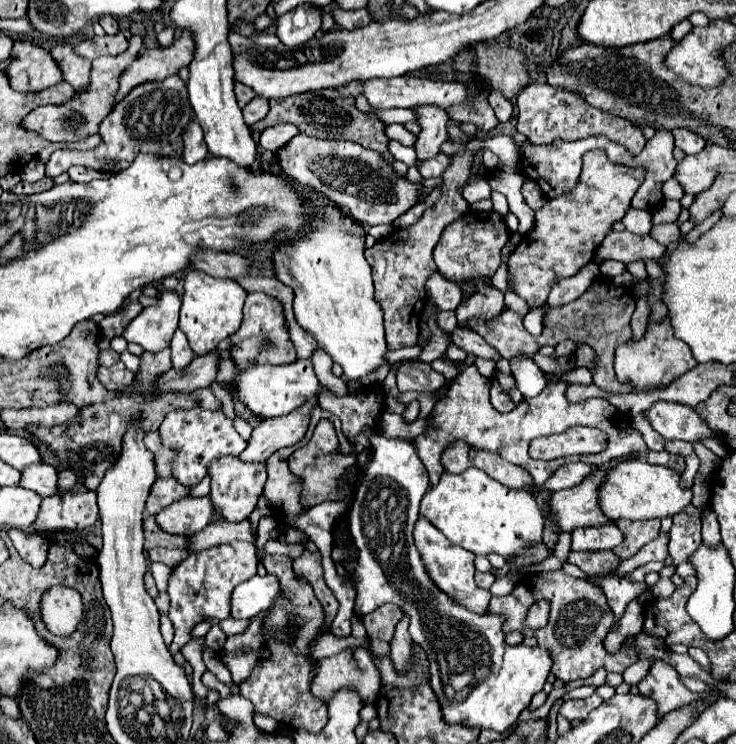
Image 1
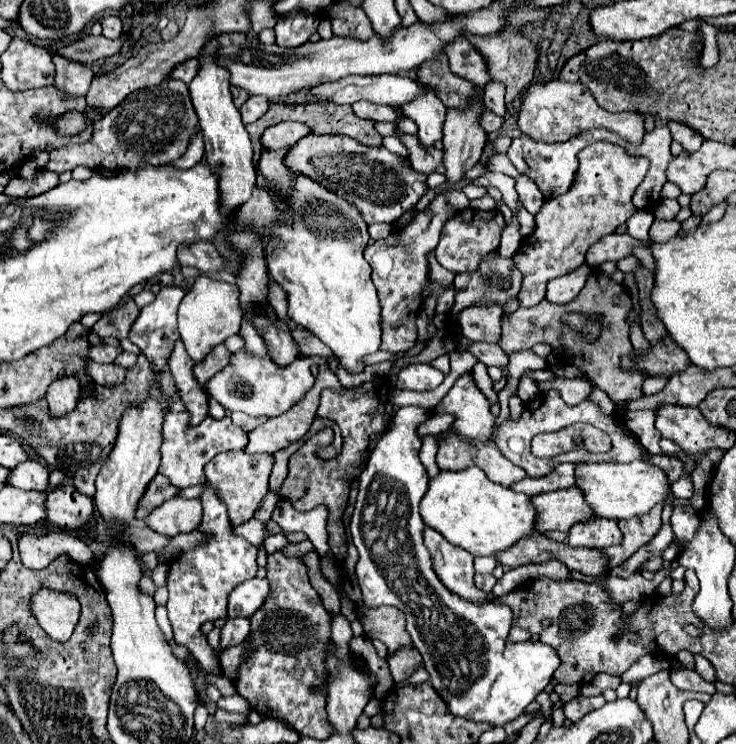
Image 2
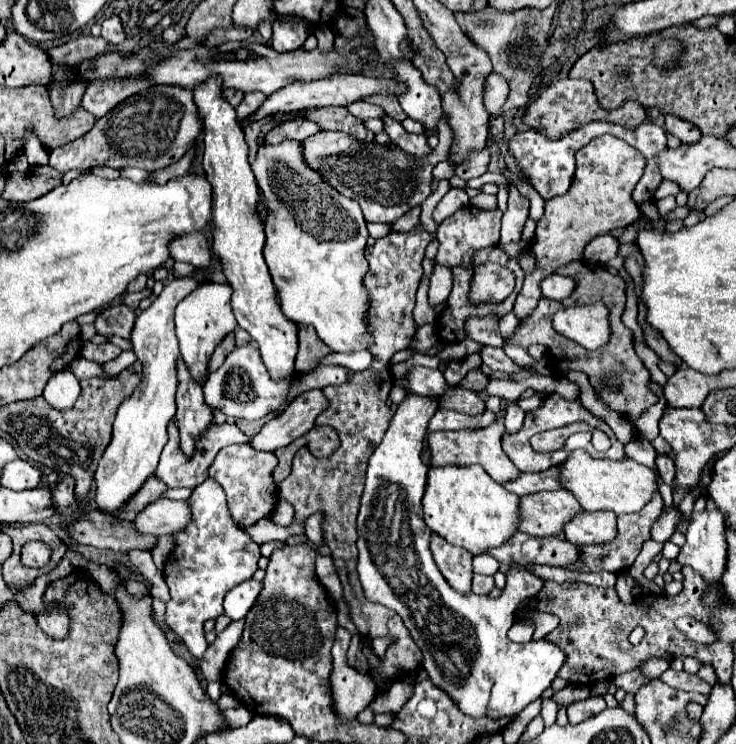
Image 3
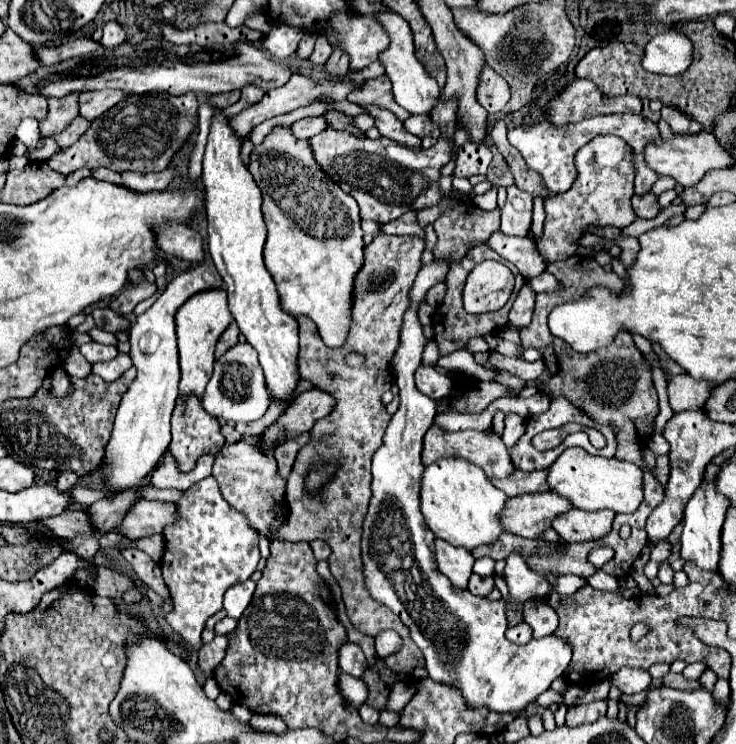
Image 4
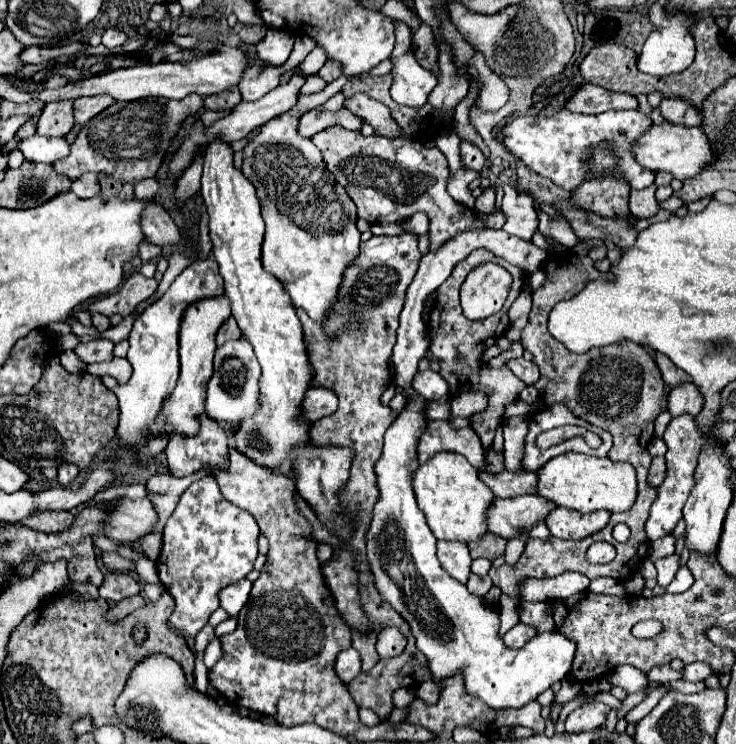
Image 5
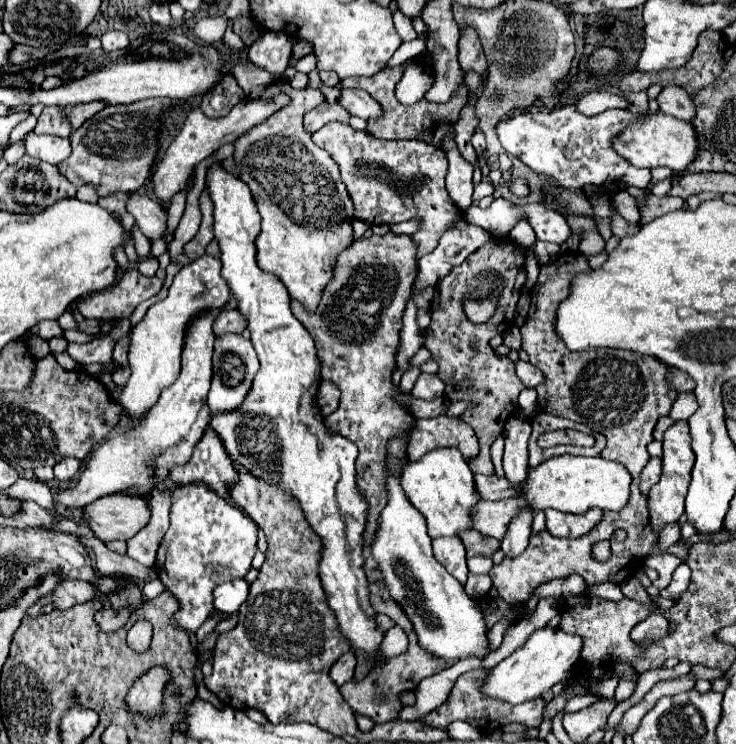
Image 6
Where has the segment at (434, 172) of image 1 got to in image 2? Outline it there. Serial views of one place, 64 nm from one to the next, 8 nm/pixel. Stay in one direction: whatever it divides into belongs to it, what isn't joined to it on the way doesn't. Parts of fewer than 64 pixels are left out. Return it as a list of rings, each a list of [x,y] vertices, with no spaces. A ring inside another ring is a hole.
[[[398,134],[398,138],[406,144],[408,152],[410,152],[410,166],[416,172],[424,172],[424,174],[432,174],[436,172],[442,162],[444,162],[444,154],[436,148],[424,148],[416,136],[410,134]]]

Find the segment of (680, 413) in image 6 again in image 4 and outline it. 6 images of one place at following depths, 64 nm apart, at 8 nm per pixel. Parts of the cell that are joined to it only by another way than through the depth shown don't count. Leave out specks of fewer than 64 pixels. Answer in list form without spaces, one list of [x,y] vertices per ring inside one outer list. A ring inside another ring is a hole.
[[[688,372],[672,376],[668,384],[670,406],[674,412],[682,410],[702,410],[708,400],[708,392],[714,390],[714,384],[708,380],[694,380]]]

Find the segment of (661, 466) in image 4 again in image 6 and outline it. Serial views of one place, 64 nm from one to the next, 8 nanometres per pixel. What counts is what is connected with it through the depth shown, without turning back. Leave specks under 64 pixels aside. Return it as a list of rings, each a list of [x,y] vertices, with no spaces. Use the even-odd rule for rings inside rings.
[[[650,458],[650,462],[646,464],[646,468],[642,472],[642,480],[639,484],[642,494],[648,495],[652,486],[660,480],[660,474],[662,474],[662,460],[660,458]]]

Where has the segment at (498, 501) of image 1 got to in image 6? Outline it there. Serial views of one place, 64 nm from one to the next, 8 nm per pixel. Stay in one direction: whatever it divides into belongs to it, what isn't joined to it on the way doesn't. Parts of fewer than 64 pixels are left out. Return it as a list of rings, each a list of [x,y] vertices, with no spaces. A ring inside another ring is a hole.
[[[438,448],[428,452],[418,462],[412,462],[402,472],[402,484],[408,500],[424,514],[428,524],[428,534],[438,536],[458,536],[460,532],[472,530],[472,508],[482,500],[474,486],[474,474],[468,462],[454,448]]]

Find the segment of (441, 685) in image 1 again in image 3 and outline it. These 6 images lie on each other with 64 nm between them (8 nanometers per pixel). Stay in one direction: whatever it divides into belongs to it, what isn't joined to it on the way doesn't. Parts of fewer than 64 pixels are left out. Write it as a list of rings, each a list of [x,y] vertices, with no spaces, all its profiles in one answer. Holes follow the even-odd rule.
[[[410,394],[398,406],[382,442],[378,444],[378,448],[372,452],[372,456],[368,460],[366,484],[364,484],[364,492],[360,496],[360,512],[356,518],[356,532],[358,532],[356,544],[358,544],[358,552],[360,552],[360,558],[358,558],[360,584],[370,602],[388,606],[402,616],[408,632],[412,634],[414,642],[422,650],[424,668],[428,670],[432,684],[438,686],[442,692],[446,692],[462,714],[472,716],[472,718],[482,718],[482,716],[514,718],[530,702],[534,702],[536,698],[542,696],[542,692],[550,686],[556,672],[564,664],[566,656],[560,648],[556,648],[556,644],[552,644],[548,640],[536,640],[536,642],[532,640],[528,644],[510,642],[506,636],[510,624],[506,620],[494,622],[494,614],[512,614],[512,610],[508,610],[508,590],[510,590],[512,598],[514,596],[534,596],[544,584],[542,578],[532,576],[530,572],[526,572],[520,566],[510,568],[510,572],[506,574],[506,588],[504,588],[502,596],[490,598],[490,596],[476,596],[476,594],[460,596],[440,576],[440,572],[434,564],[432,552],[428,548],[432,532],[426,528],[426,524],[422,520],[422,504],[420,504],[420,500],[424,496],[426,472],[428,472],[428,468],[420,460],[420,454],[422,454],[422,446],[424,446],[424,438],[426,438],[426,424],[434,416],[436,408],[438,408],[438,402],[432,402],[426,396]],[[466,644],[476,644],[476,656],[472,660],[472,670],[470,670],[468,678],[462,680],[462,648],[466,648]]]

